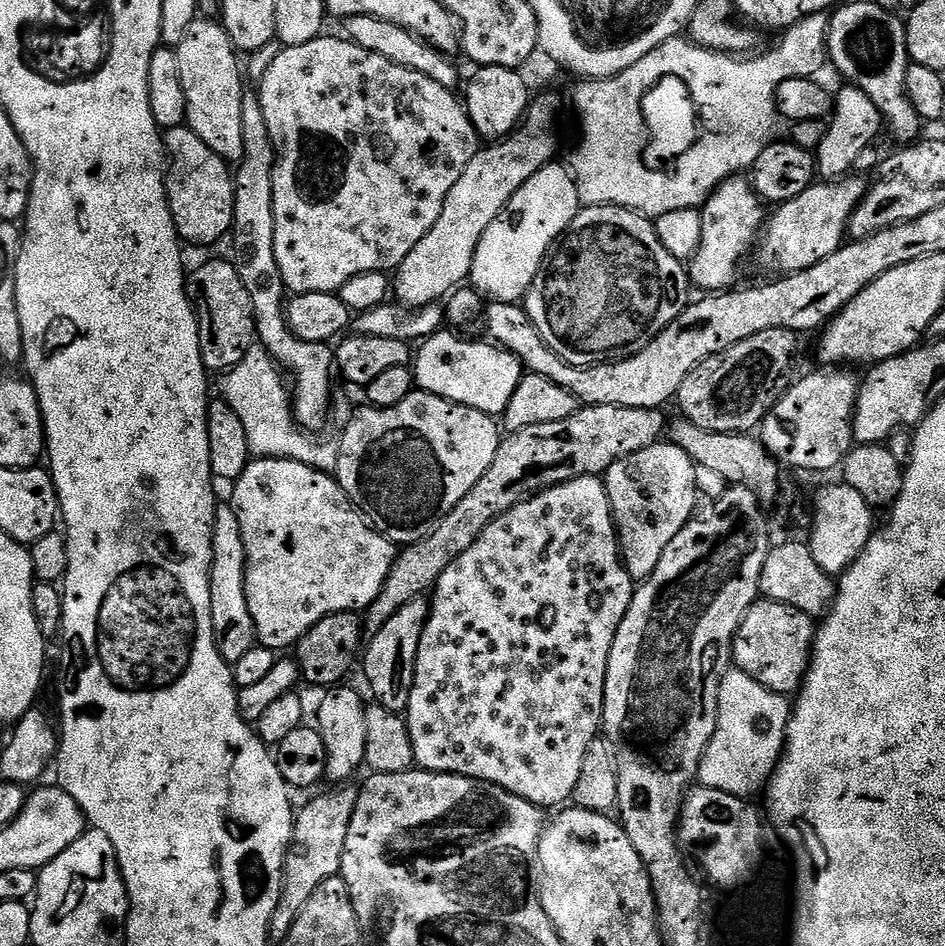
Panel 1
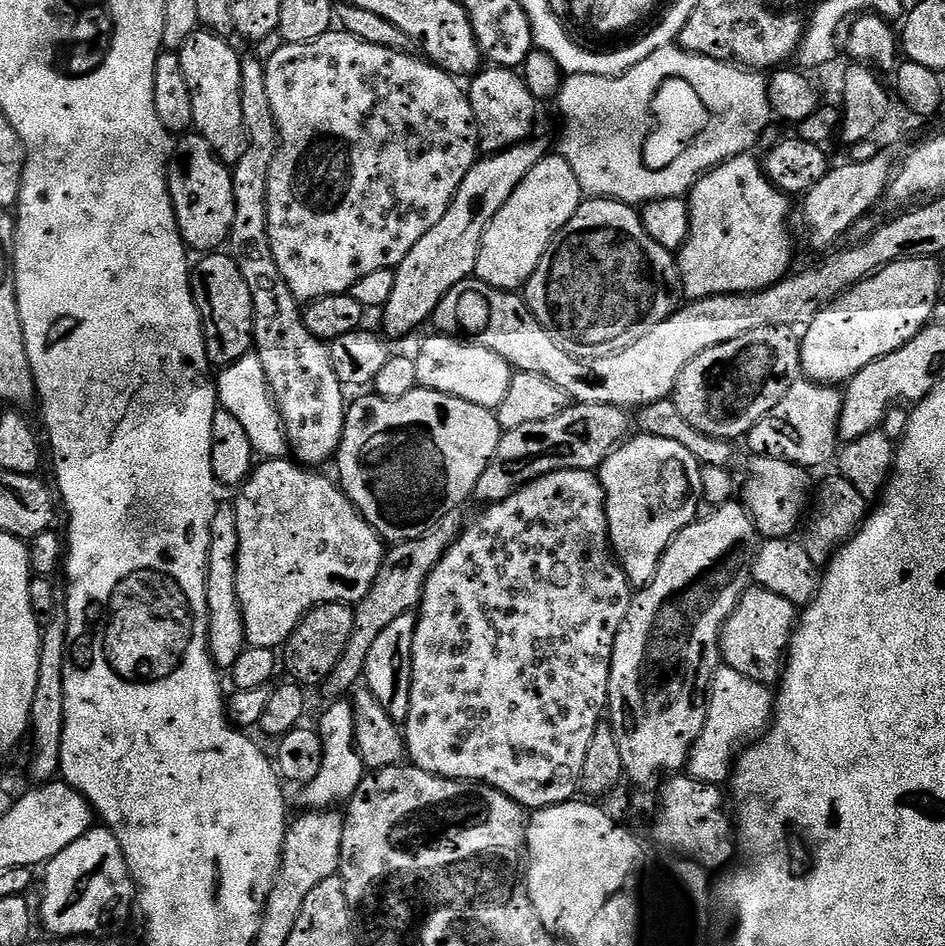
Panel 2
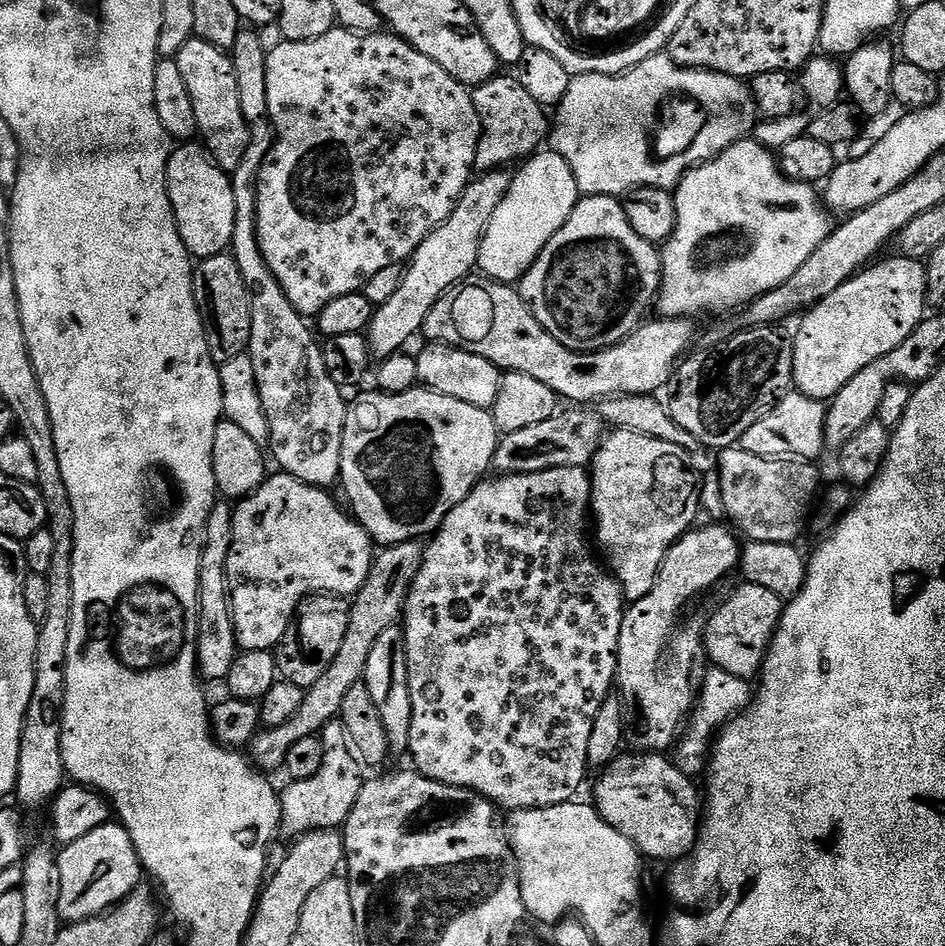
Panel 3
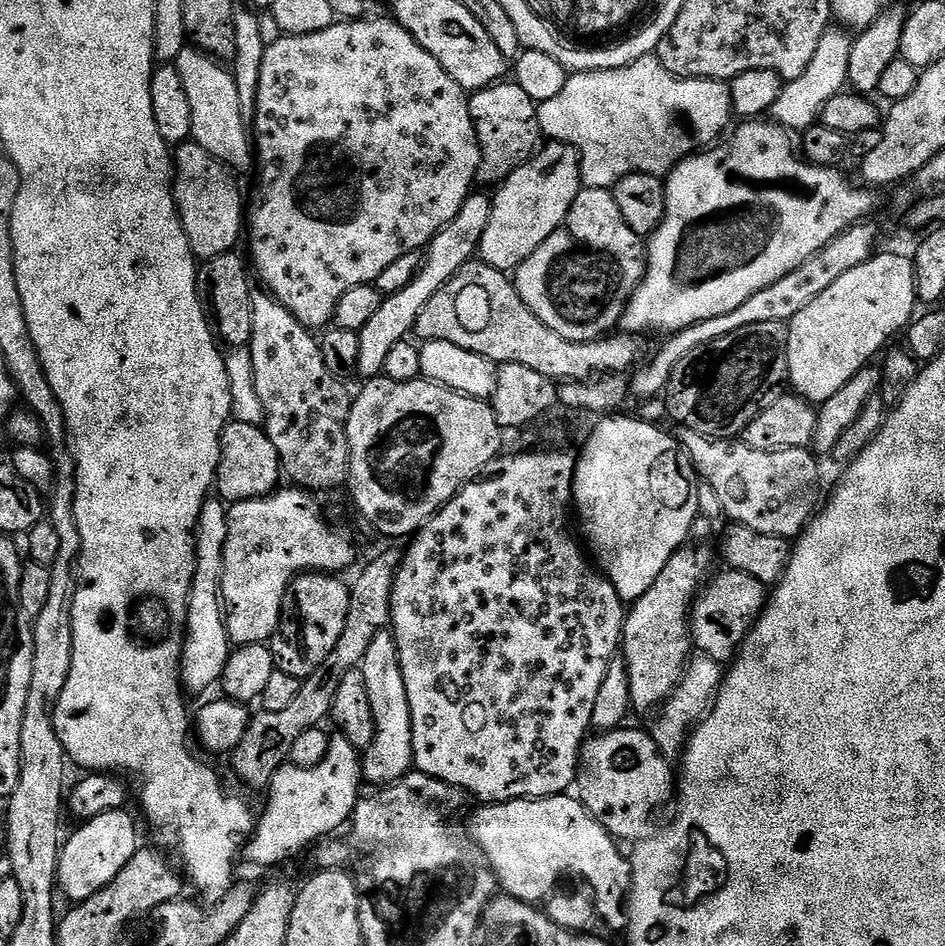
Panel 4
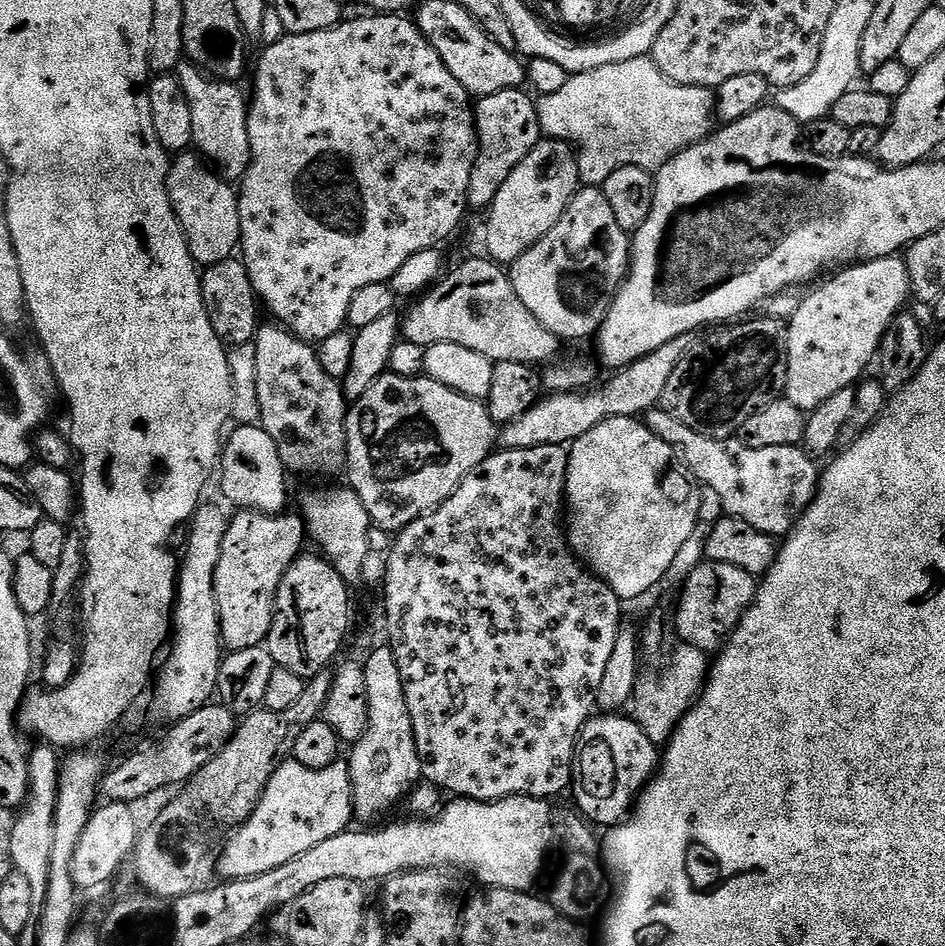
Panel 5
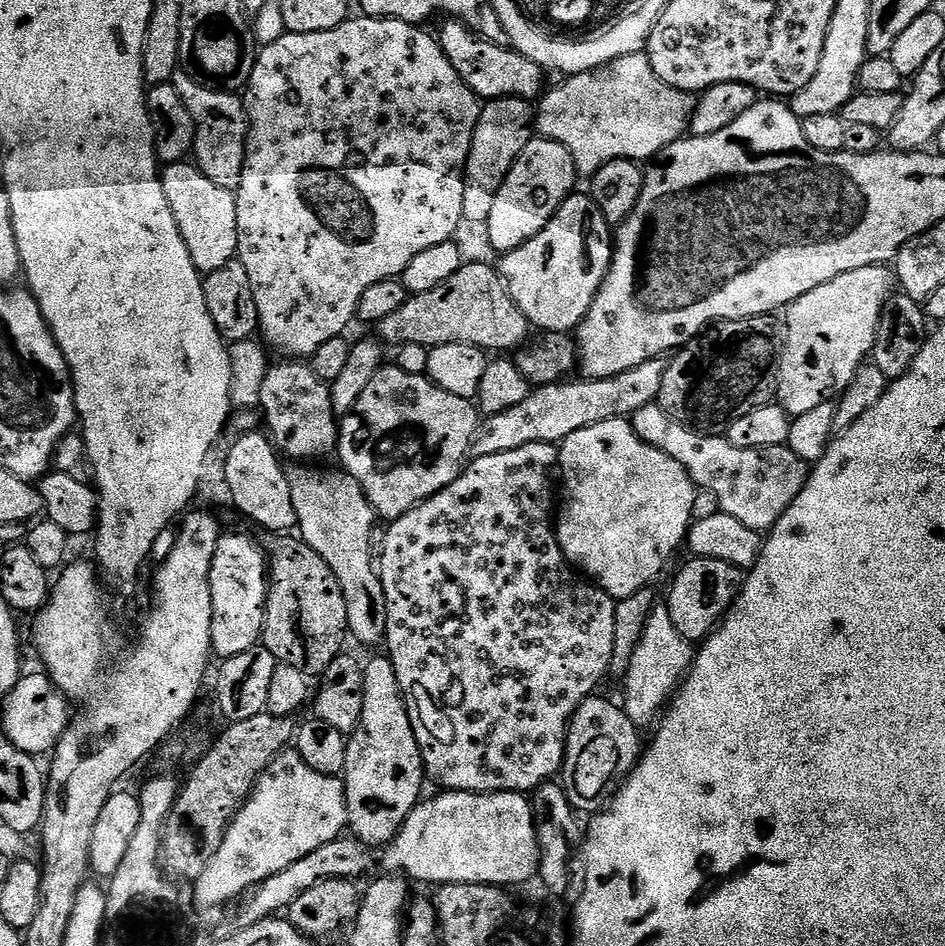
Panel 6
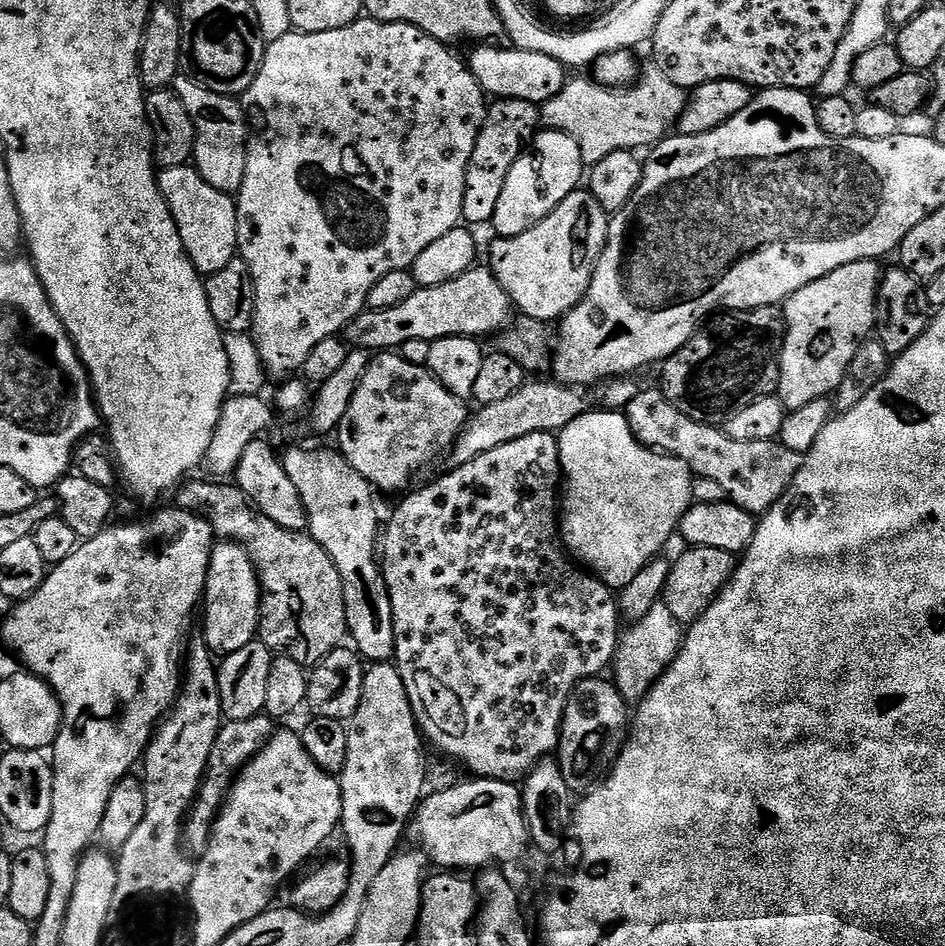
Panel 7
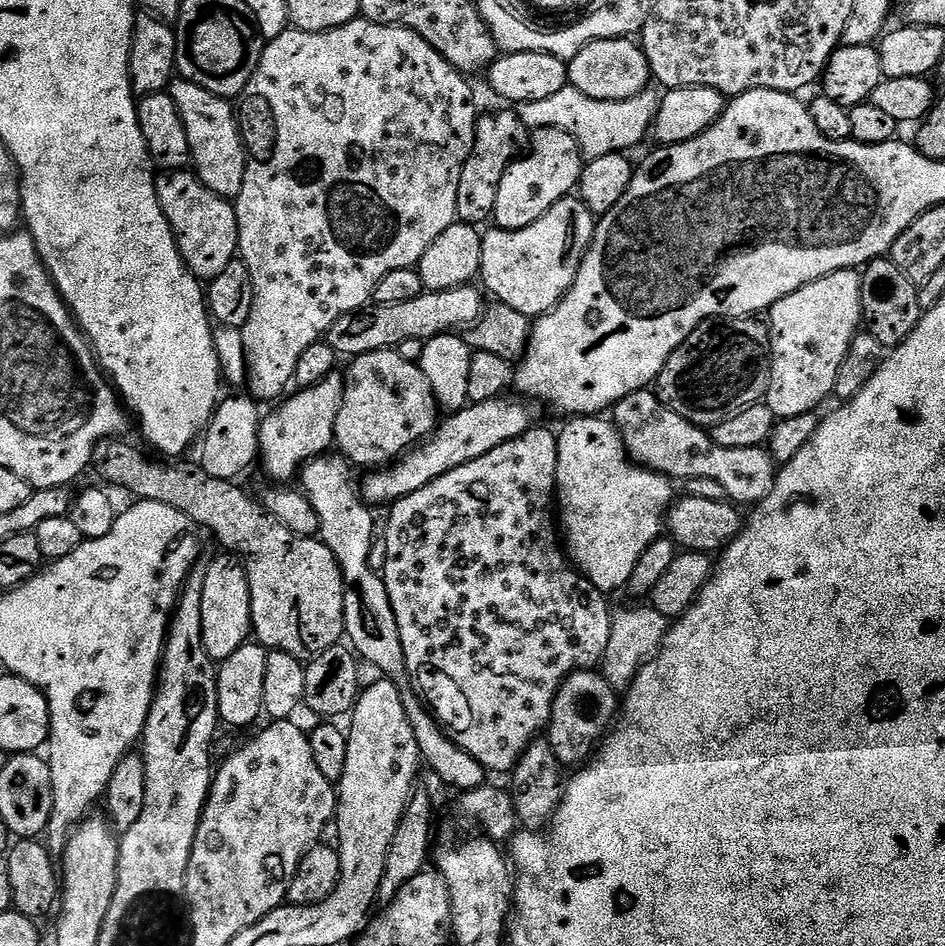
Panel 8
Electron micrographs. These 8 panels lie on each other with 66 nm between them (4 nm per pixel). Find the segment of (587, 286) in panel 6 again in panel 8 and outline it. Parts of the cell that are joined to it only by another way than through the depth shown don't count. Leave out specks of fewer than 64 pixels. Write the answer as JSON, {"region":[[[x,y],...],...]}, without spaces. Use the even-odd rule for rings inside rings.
{"region":[[[569,194],[559,200],[542,218],[530,222],[530,226],[518,230],[506,230],[495,226],[489,227],[482,236],[482,262],[480,263],[479,279],[484,280],[483,287],[497,296],[496,300],[505,304],[518,314],[529,318],[539,318],[552,311],[560,299],[570,290],[574,278],[580,269],[580,263],[586,251],[583,243],[576,244],[576,228],[572,225],[575,216],[589,215],[589,210],[575,195]]]}

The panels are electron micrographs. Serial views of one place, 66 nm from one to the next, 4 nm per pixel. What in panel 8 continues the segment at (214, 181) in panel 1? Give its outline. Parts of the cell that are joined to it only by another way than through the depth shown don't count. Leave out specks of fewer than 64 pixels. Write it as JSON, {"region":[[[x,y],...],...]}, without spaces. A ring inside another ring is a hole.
{"region":[[[188,170],[164,172],[155,177],[155,182],[158,202],[176,236],[184,265],[201,282],[218,278],[218,274],[222,274],[222,270],[226,270],[226,266],[230,266],[230,262],[238,256],[240,239],[235,207],[224,197],[210,191],[199,176]]]}

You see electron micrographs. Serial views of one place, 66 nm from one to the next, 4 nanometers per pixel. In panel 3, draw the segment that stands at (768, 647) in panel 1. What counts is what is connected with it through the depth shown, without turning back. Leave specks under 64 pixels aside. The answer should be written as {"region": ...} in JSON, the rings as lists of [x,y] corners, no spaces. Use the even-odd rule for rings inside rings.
{"region":[[[747,582],[741,585],[725,604],[723,601],[708,617],[708,624],[704,628],[704,648],[715,667],[752,682],[764,667],[764,655],[772,645],[776,627],[780,625],[785,601],[774,594],[774,590],[766,590],[766,586],[754,586]]]}

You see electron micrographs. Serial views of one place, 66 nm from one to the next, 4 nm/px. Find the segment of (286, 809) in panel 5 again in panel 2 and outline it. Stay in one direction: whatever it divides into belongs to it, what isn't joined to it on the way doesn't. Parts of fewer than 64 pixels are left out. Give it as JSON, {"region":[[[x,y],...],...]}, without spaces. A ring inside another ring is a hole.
{"region":[[[341,698],[331,701],[327,706],[329,708],[321,714],[320,724],[318,723],[322,742],[322,770],[318,770],[316,777],[302,788],[306,806],[304,808],[308,810],[332,810],[337,806],[347,805],[354,790],[358,790],[362,778],[366,775],[364,763],[356,749],[351,703]]]}

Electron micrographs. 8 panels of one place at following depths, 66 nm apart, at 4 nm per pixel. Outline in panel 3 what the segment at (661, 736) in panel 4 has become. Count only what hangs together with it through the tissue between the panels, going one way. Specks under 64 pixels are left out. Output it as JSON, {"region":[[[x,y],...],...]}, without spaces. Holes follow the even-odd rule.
{"region":[[[715,666],[709,667],[704,676],[704,685],[700,688],[700,694],[691,717],[683,729],[682,735],[674,745],[674,763],[682,774],[696,778],[707,769],[710,763],[710,745],[714,737],[723,729],[724,725],[733,716],[745,711],[751,704],[754,688],[751,683],[734,674],[726,674],[726,670]]]}

